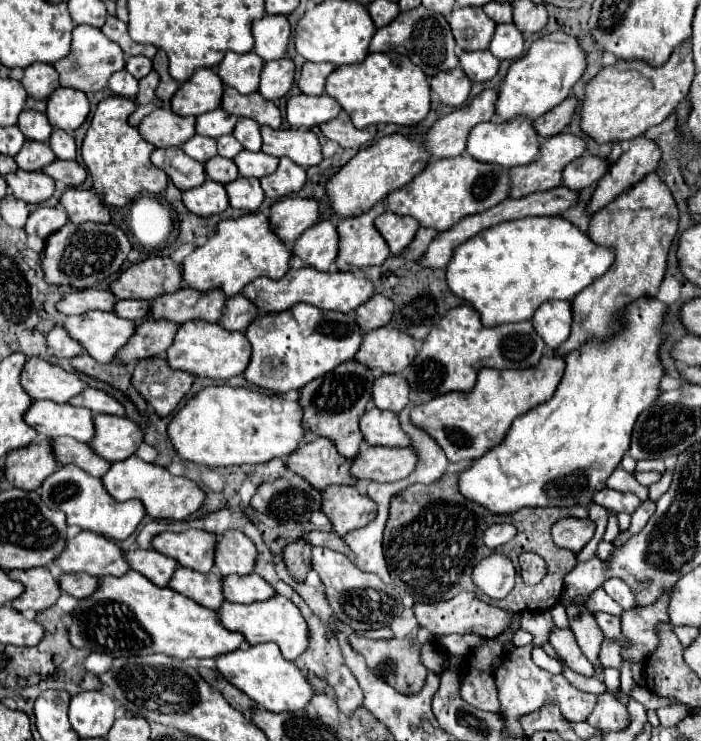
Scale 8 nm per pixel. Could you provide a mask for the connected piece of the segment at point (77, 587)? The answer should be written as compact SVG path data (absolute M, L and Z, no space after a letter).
M74 573L74 575L62 575L60 577L60 589L70 593L76 599L84 599L90 597L90 593L96 591L96 587L100 585L100 579L86 575L86 573Z

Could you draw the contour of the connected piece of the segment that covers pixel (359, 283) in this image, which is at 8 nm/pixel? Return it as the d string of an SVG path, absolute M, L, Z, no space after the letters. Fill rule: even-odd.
M310 265L292 269L278 281L268 279L268 277L258 277L250 285L246 285L244 291L246 291L248 299L254 305L258 305L258 309L262 309L262 311L286 311L292 305L302 301L302 303L316 305L318 309L332 309L332 311L348 313L348 311L356 309L358 305L366 303L374 295L374 287L370 285L370 281L366 281L364 275L356 275L352 271L326 273L326 271L318 271Z

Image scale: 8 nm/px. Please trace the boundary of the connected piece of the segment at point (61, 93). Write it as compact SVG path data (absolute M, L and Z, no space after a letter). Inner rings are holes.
M58 87L46 103L46 117L54 129L72 133L78 129L90 113L90 103L86 95L78 89Z

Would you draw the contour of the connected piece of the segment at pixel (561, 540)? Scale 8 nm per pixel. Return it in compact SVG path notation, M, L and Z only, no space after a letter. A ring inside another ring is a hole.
M562 517L552 527L552 539L558 547L570 549L574 555L592 539L594 523L590 519L574 519Z

